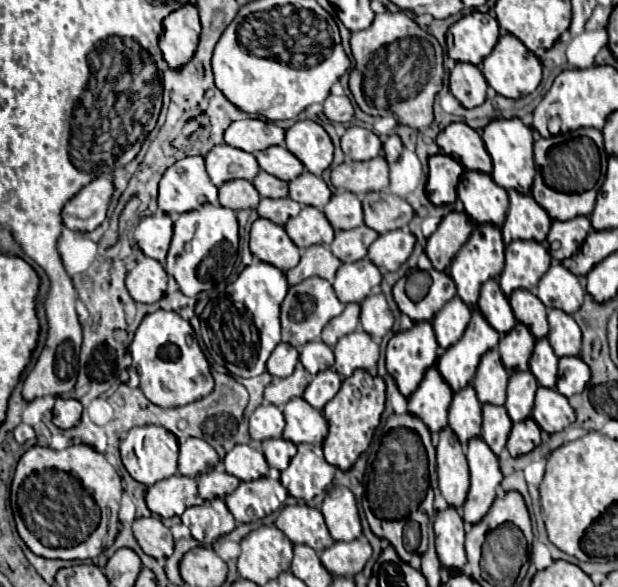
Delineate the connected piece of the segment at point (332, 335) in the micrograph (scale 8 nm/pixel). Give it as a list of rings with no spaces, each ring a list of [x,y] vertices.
[[[348,304],[342,316],[336,316],[334,320],[330,320],[330,324],[326,324],[326,328],[322,330],[322,342],[326,342],[328,346],[334,346],[338,338],[354,332],[358,322],[360,322],[360,306]]]

